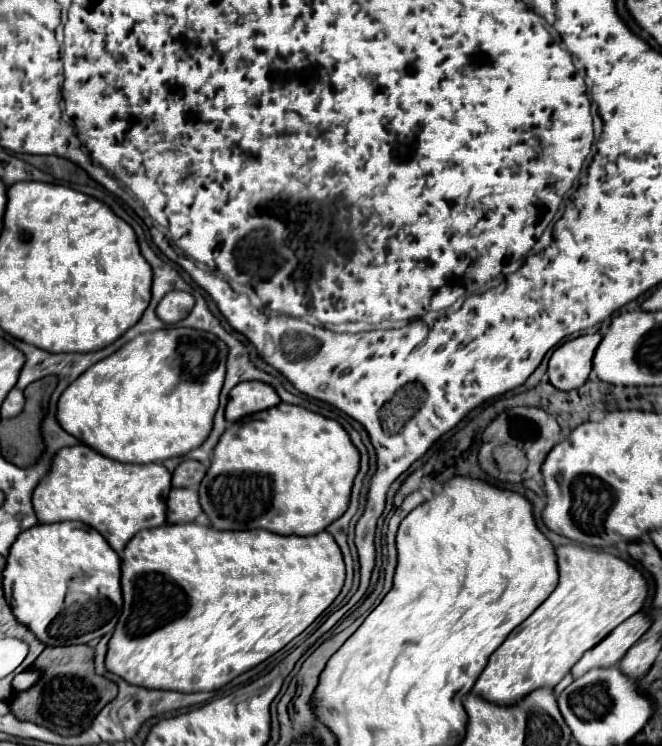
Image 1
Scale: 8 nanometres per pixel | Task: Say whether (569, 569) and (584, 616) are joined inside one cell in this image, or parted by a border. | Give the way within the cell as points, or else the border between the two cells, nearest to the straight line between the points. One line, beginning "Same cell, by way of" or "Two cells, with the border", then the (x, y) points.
Same cell, by way of (582, 595), (583, 616)

